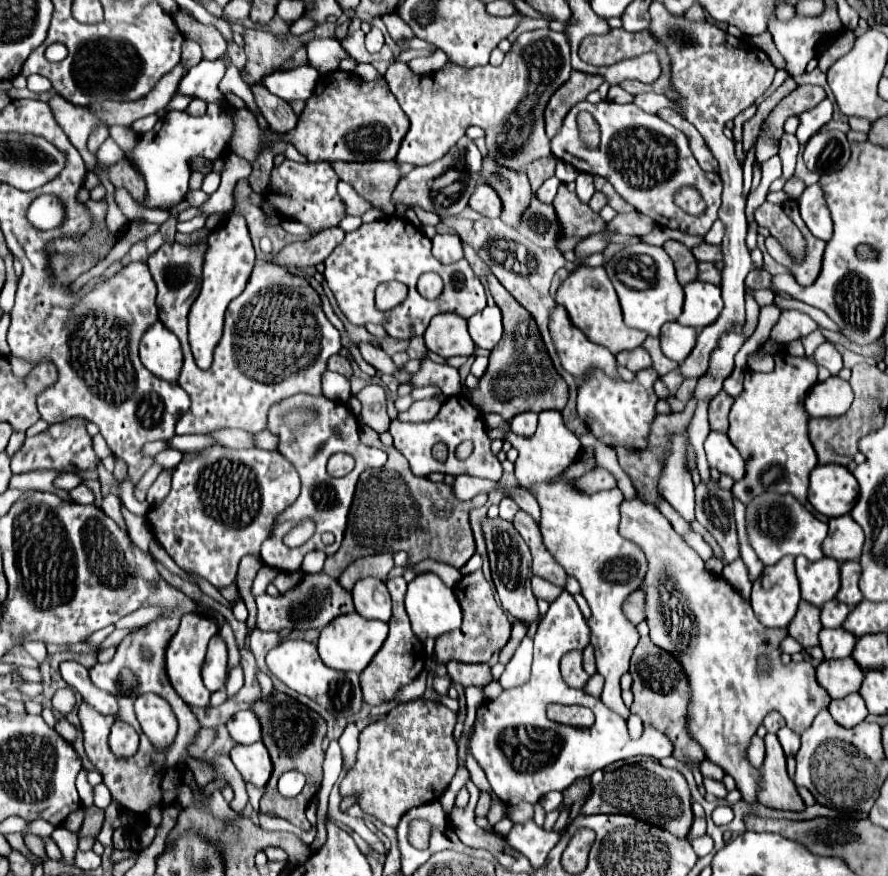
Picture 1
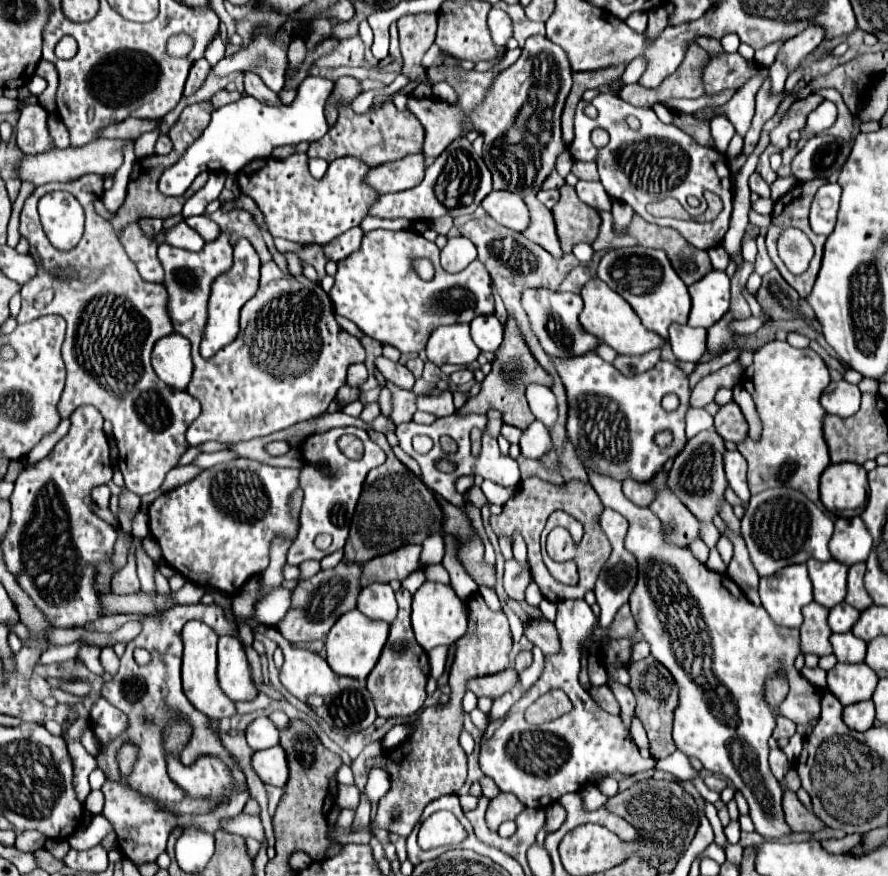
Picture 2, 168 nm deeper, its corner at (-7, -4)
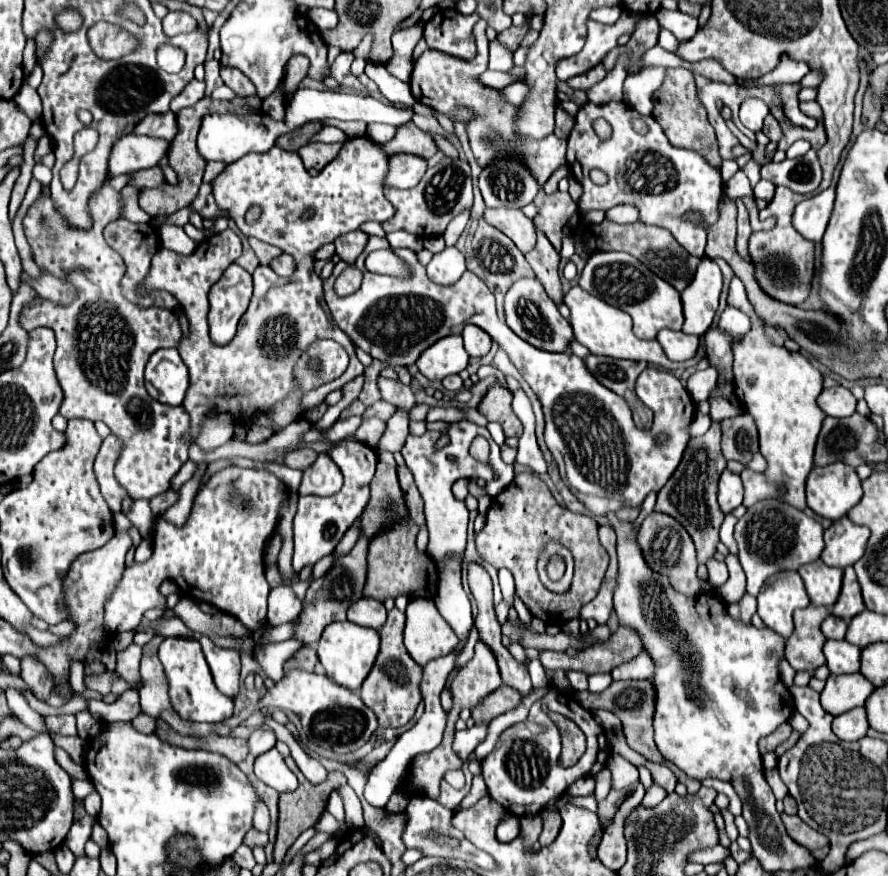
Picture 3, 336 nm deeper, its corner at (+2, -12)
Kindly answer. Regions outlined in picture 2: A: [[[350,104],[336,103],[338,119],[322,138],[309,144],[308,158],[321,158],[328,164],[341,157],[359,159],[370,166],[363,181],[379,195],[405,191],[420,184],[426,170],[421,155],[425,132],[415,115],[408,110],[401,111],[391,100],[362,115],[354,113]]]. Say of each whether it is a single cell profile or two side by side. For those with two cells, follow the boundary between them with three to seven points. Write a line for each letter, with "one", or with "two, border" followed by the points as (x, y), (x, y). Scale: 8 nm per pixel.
A: two, border (420, 153), (405, 154), (401, 158), (396, 158), (370, 168)

